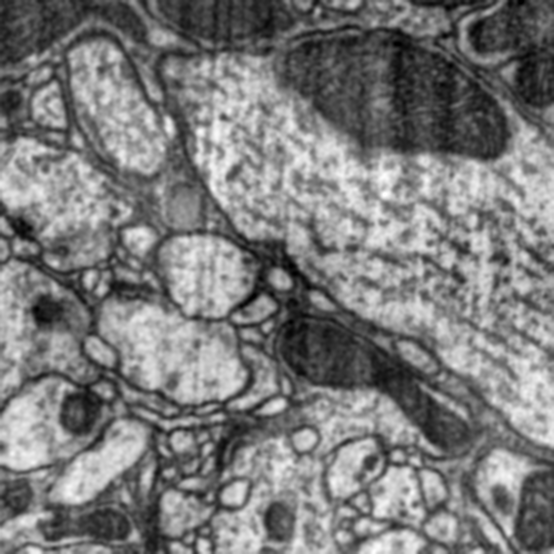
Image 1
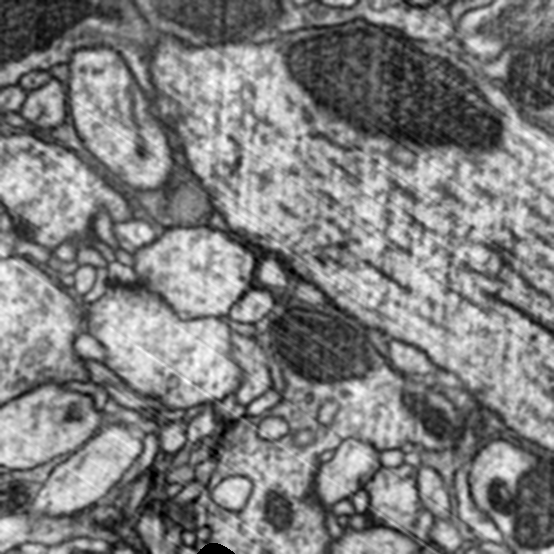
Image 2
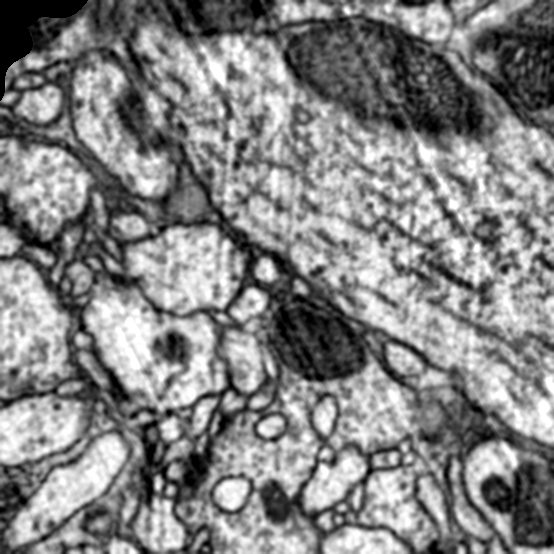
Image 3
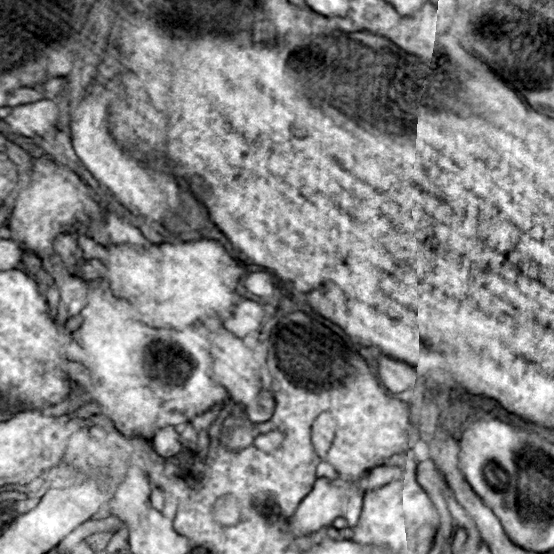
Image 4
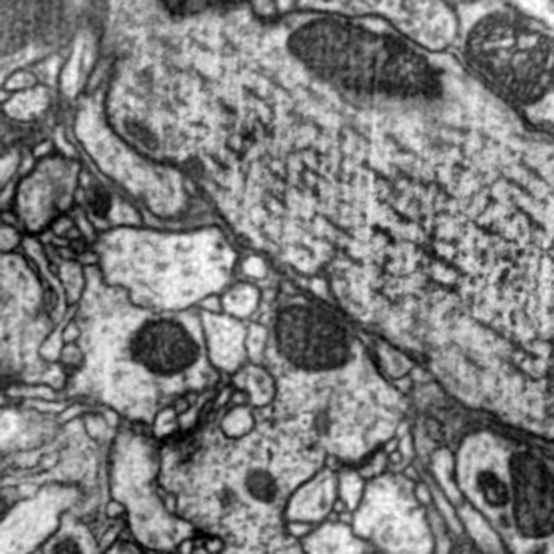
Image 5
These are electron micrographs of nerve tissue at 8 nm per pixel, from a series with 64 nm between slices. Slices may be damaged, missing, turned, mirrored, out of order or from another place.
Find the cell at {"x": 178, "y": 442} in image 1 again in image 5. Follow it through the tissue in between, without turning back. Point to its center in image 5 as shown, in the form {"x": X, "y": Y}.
{"x": 166, "y": 426}

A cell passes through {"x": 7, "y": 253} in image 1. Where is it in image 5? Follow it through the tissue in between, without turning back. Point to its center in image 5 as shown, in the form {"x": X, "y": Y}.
{"x": 5, "y": 239}

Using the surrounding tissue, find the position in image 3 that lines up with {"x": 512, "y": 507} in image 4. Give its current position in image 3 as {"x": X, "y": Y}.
{"x": 511, "y": 522}

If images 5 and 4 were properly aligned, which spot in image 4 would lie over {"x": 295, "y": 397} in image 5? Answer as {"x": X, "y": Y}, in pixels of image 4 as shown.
{"x": 294, "y": 412}

